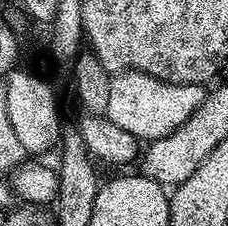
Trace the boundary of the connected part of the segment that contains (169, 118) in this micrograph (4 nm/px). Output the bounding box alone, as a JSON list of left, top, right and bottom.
[108,70,206,140]

